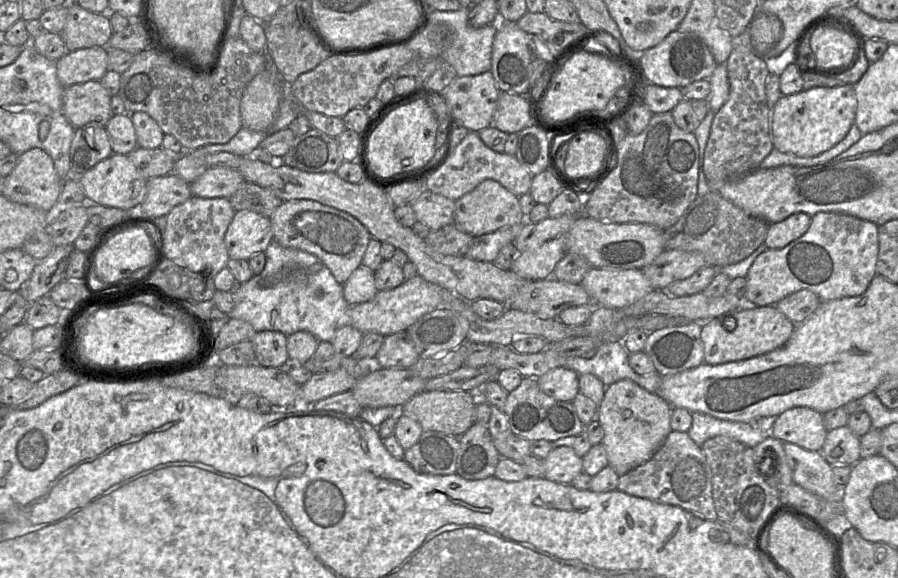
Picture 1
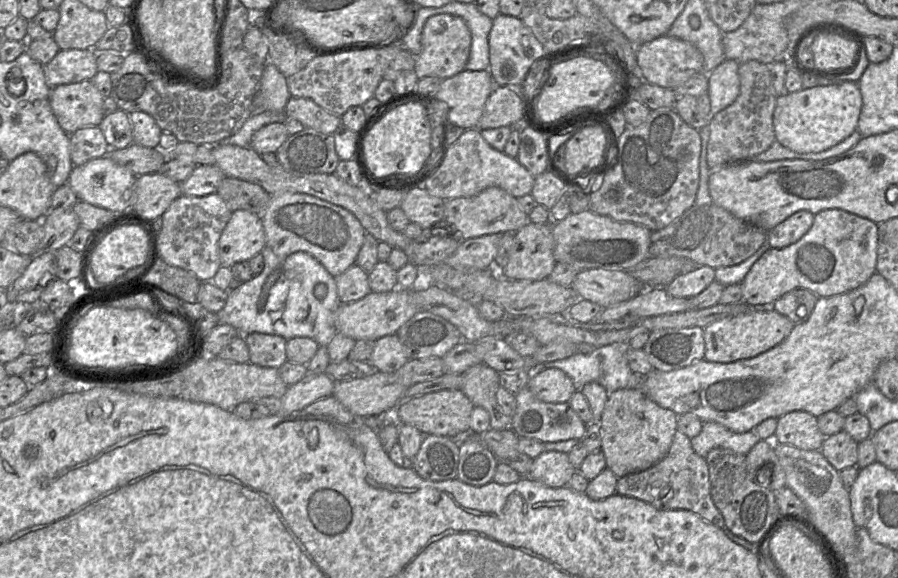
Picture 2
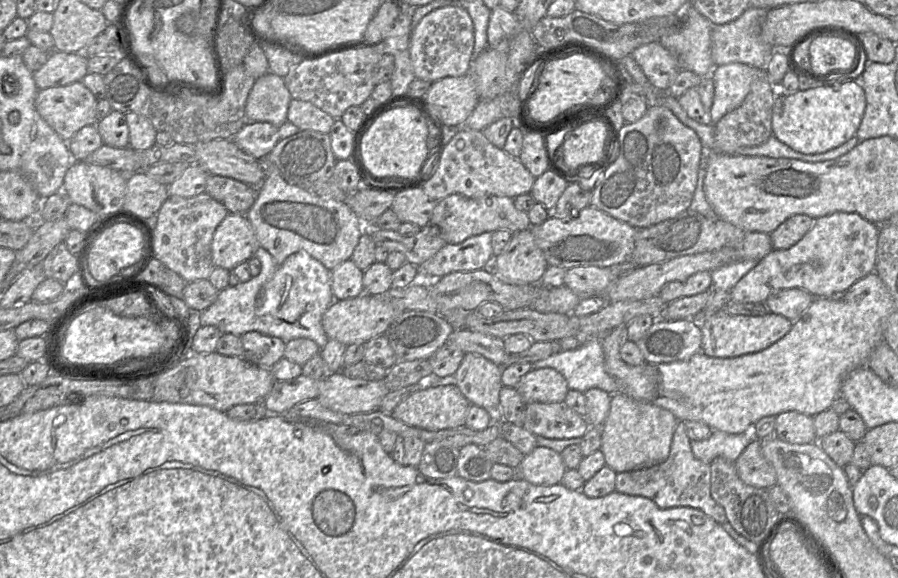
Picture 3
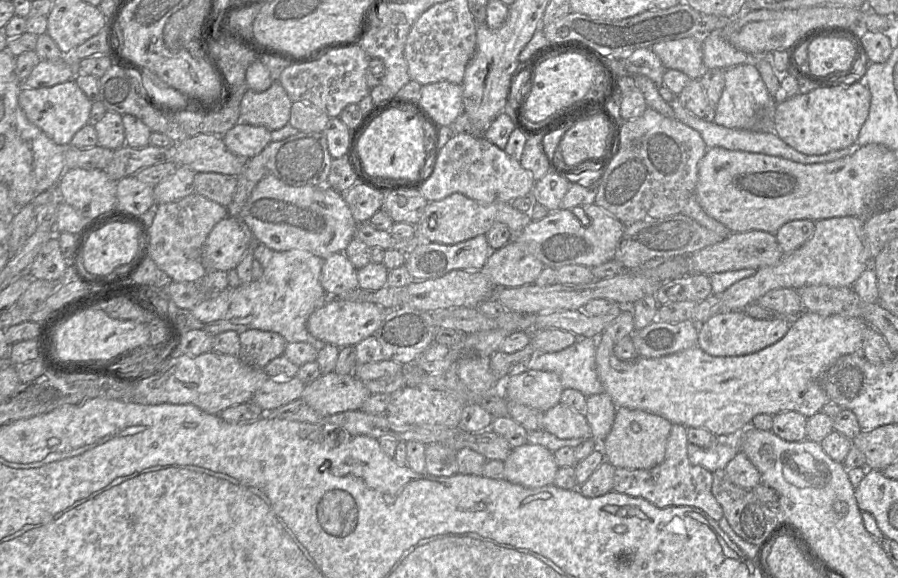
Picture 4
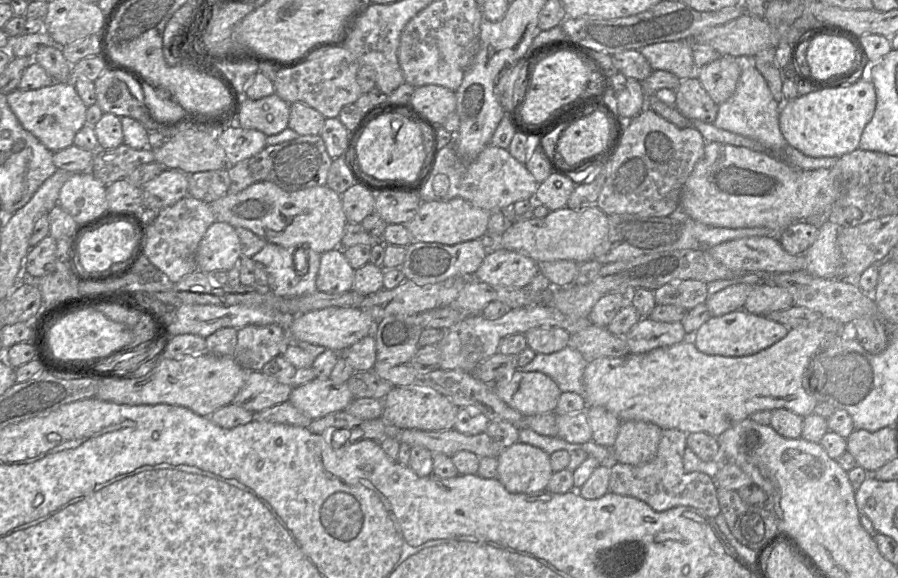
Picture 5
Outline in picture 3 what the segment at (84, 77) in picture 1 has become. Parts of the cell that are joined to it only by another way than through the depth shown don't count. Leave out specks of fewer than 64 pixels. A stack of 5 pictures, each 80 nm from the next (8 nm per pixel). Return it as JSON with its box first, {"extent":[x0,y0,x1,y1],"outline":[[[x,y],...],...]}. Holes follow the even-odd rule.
{"extent":[33,51,88,89],"outline":[[[52,51],[47,62],[33,73],[38,89],[81,81],[88,73],[88,59],[78,53]]]}

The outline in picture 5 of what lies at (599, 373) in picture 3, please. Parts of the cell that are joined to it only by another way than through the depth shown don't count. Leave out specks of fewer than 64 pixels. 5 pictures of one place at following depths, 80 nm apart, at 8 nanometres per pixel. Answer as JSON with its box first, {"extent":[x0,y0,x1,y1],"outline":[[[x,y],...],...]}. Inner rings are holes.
{"extent":[517,346,588,396],"outline":[[[569,346],[551,353],[537,353],[527,365],[517,368],[521,372],[541,372],[555,381],[561,392],[574,392],[584,396],[583,375],[588,362],[582,354]]]}

